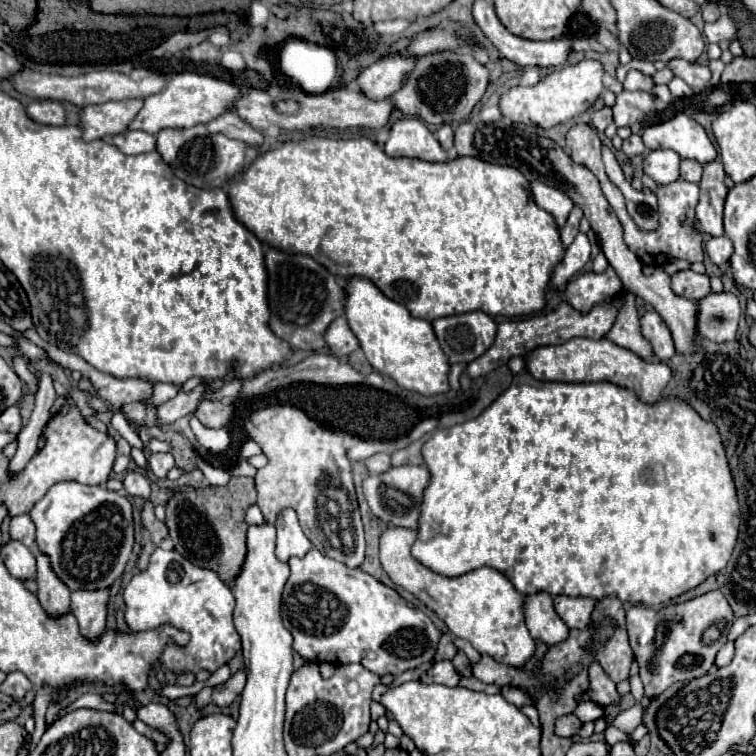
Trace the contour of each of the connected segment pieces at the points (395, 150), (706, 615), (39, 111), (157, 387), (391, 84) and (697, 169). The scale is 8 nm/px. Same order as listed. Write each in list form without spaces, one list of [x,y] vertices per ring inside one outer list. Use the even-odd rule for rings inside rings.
[[[401,119],[391,127],[389,141],[385,143],[389,157],[415,157],[423,161],[445,163],[447,151],[441,149],[435,135],[421,119]]]
[[[709,591],[701,597],[659,611],[643,605],[631,607],[627,611],[627,633],[641,667],[639,675],[645,685],[645,695],[653,697],[677,681],[691,681],[705,675],[713,667],[717,651],[727,641],[731,621],[733,611],[729,611],[729,603],[723,599],[721,591]]]
[[[43,99],[43,101],[33,101],[27,107],[29,119],[41,123],[41,125],[65,125],[65,109],[61,107],[59,101]]]
[[[153,383],[153,391],[151,391],[151,395],[147,399],[143,399],[143,403],[145,405],[159,407],[165,401],[173,399],[177,393],[179,393],[179,387],[175,387],[175,385],[169,385],[169,383]]]
[[[389,55],[363,69],[357,77],[357,85],[361,85],[361,91],[371,99],[387,99],[403,87],[407,75],[415,67],[415,59],[417,57],[403,59],[401,55]]]
[[[683,159],[681,161],[681,177],[685,181],[699,183],[701,181],[701,175],[703,175],[703,167],[697,161],[689,161],[689,159]]]

